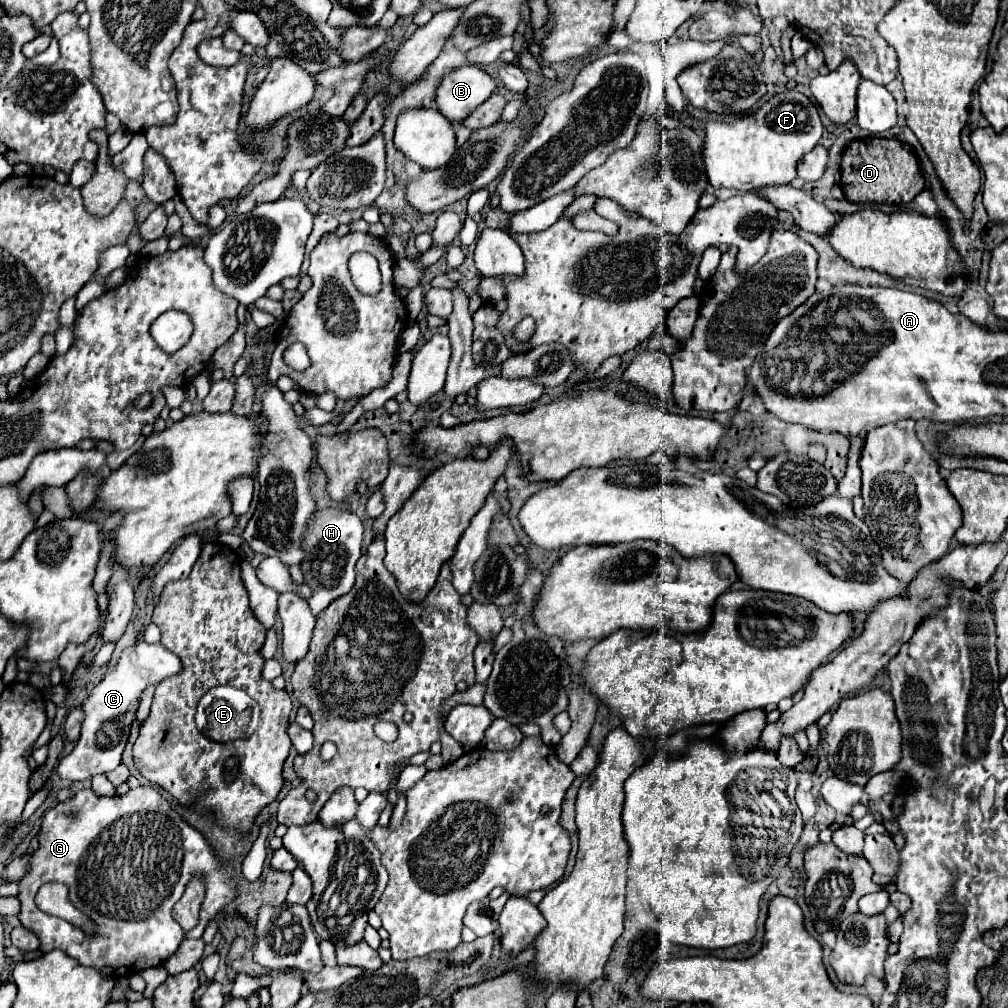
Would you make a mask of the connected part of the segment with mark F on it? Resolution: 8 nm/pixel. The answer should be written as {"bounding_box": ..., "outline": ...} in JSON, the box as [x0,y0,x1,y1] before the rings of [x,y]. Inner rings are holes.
{"bounding_box":[703,90,823,192],"outline":[[[787,90],[769,98],[757,112],[743,116],[735,122],[707,122],[703,138],[703,164],[709,184],[713,188],[733,188],[739,192],[751,192],[767,184],[789,184],[797,176],[797,160],[813,150],[823,134],[817,108],[805,94]]]}

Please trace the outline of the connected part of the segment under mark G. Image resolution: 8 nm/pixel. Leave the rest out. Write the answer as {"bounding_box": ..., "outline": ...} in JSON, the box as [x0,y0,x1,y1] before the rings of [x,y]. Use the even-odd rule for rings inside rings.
{"bounding_box":[19,786,237,978],"outline":[[[139,786],[129,790],[125,796],[97,796],[93,790],[79,790],[73,798],[51,808],[43,818],[39,848],[35,856],[31,856],[25,876],[19,880],[19,920],[27,930],[35,932],[41,938],[41,952],[59,948],[79,964],[97,968],[103,976],[125,978],[147,968],[161,966],[169,956],[177,952],[183,938],[201,938],[209,920],[213,920],[217,912],[237,896],[237,890],[229,882],[231,872],[233,868],[223,864],[215,856],[201,832],[189,826],[175,812],[159,790],[151,786]],[[193,876],[199,876],[203,880],[205,898],[201,904],[199,924],[193,930],[183,932],[183,928],[173,920],[171,908],[183,896]],[[47,882],[61,882],[69,888],[69,900],[73,902],[73,906],[87,914],[87,918],[91,918],[95,924],[95,942],[85,942],[85,932],[71,922],[45,914],[37,908],[35,894]]]}

